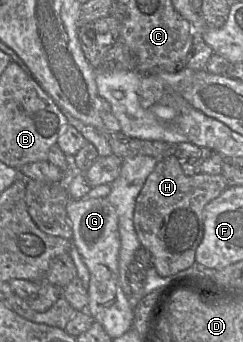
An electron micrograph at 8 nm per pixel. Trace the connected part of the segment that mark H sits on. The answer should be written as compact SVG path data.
M175 154L158 161L135 204L133 221L138 239L141 246L151 252L153 267L162 277L175 275L196 262L196 250L204 235L203 210L227 188L222 174L188 176L181 165L182 161Z

